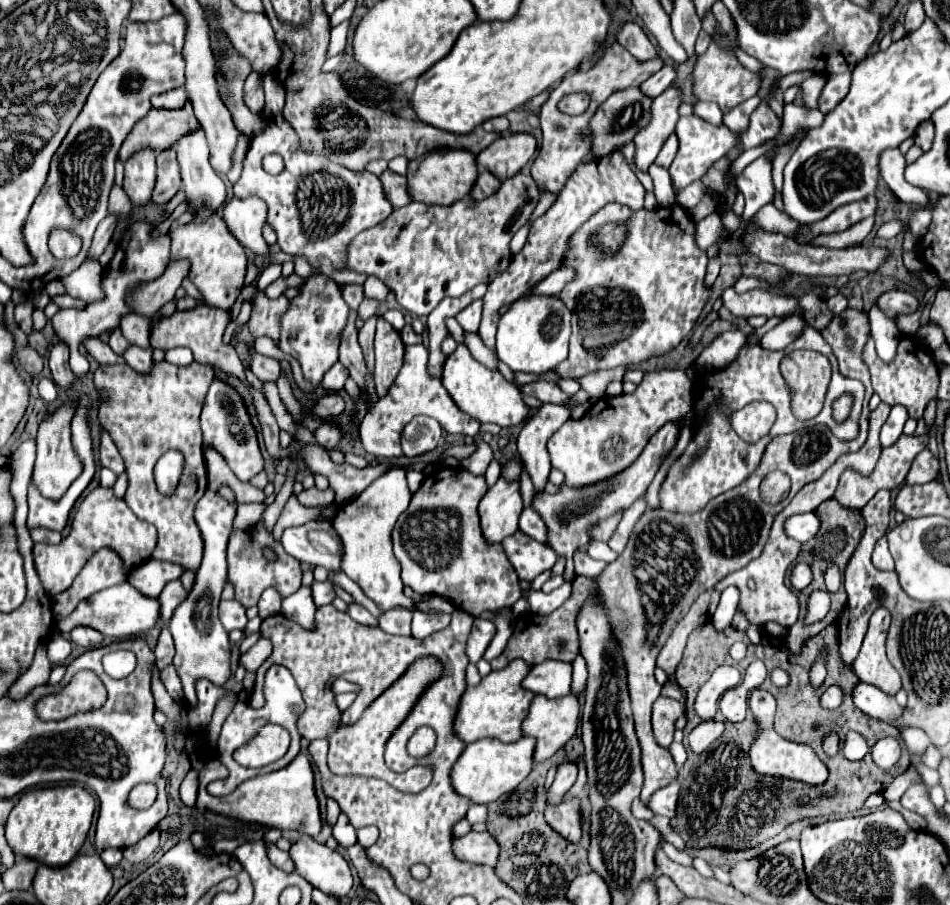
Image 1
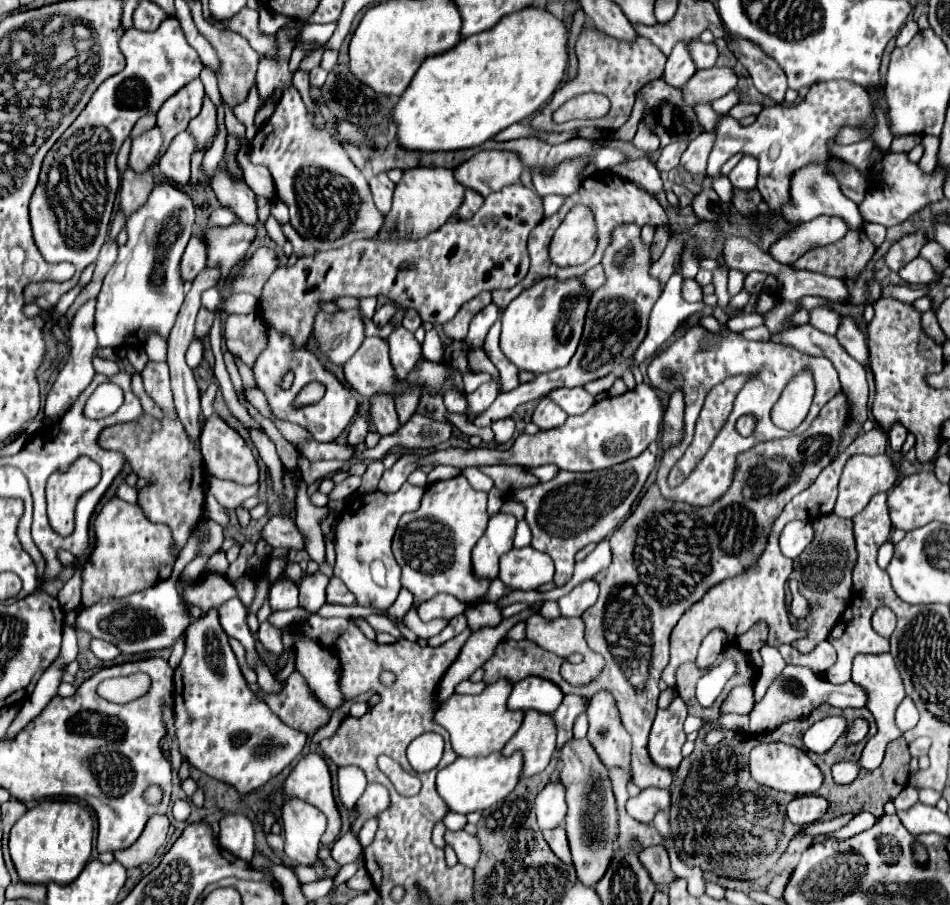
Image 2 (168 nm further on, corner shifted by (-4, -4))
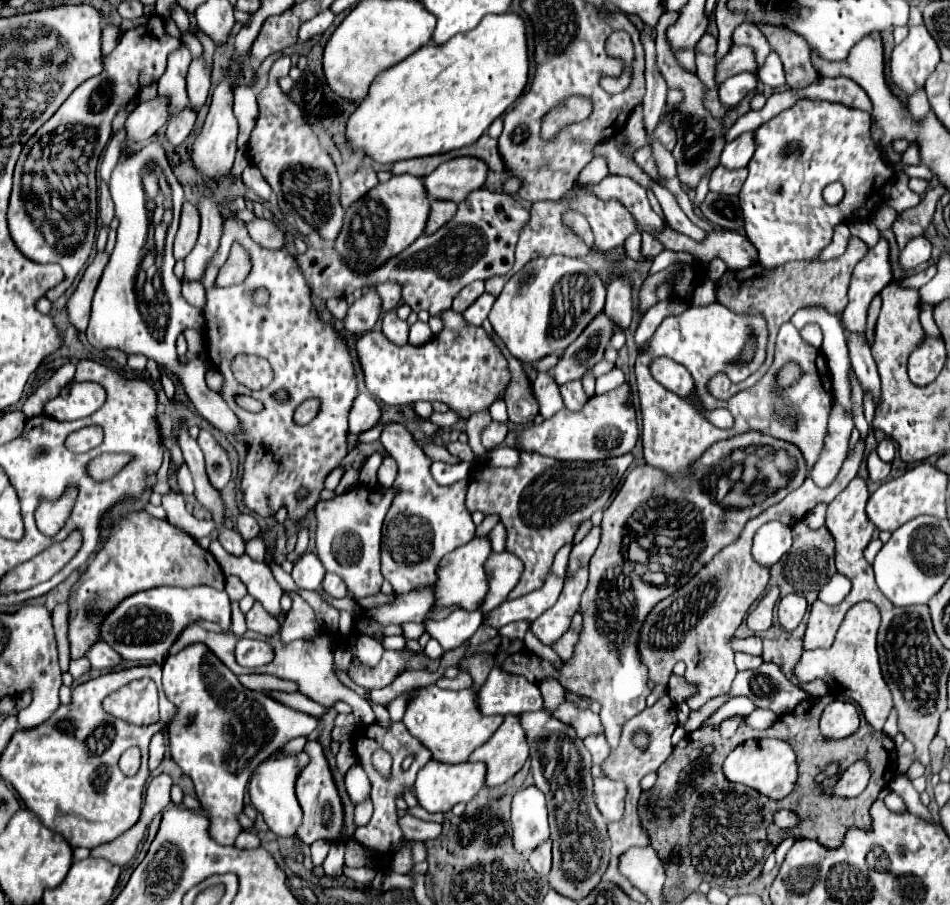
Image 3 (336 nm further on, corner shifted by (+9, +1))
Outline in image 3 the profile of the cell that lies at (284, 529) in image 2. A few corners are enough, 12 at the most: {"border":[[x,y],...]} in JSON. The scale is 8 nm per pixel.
{"border":[[251,514],[237,518],[237,530],[245,540],[259,536],[261,526]]}

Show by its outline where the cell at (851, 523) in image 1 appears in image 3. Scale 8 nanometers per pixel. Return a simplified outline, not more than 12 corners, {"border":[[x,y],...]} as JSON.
{"border":[[793,526],[793,546],[771,566],[771,586],[817,600],[837,572],[825,526]]}

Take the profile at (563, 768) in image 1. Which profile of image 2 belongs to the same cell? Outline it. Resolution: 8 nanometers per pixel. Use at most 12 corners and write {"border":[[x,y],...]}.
{"border":[[552,781],[536,795],[540,829],[564,825],[564,787]]}

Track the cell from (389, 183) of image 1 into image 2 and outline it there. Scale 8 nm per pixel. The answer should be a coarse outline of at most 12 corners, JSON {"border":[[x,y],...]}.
{"border":[[386,173],[368,179],[372,199],[380,213],[392,205],[394,183]]}

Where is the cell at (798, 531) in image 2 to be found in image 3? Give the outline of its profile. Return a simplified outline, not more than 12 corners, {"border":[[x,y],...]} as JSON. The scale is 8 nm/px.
{"border":[[763,524],[753,558],[773,566],[791,548],[791,528]]}

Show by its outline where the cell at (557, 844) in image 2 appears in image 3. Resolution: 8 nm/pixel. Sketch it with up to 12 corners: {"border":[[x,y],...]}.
{"border":[[551,840],[531,850],[529,862],[541,876],[551,870]]}

